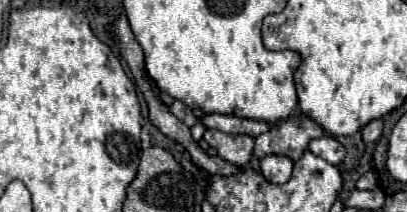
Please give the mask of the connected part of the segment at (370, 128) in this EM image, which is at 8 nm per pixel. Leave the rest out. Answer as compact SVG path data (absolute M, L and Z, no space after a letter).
M379 118L379 120L371 120L363 130L361 130L361 134L363 134L363 142L365 144L369 144L369 142L377 142L379 140L379 136L381 136L381 132L383 132L383 120Z

